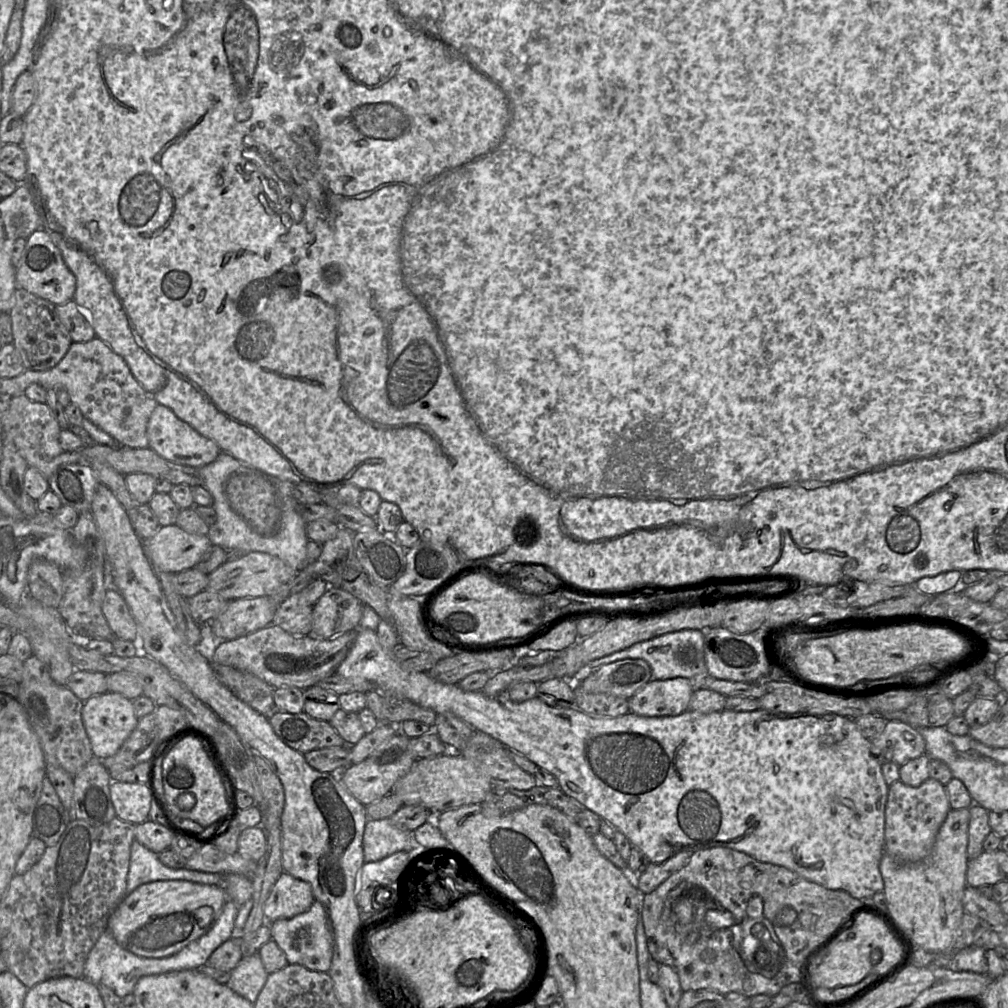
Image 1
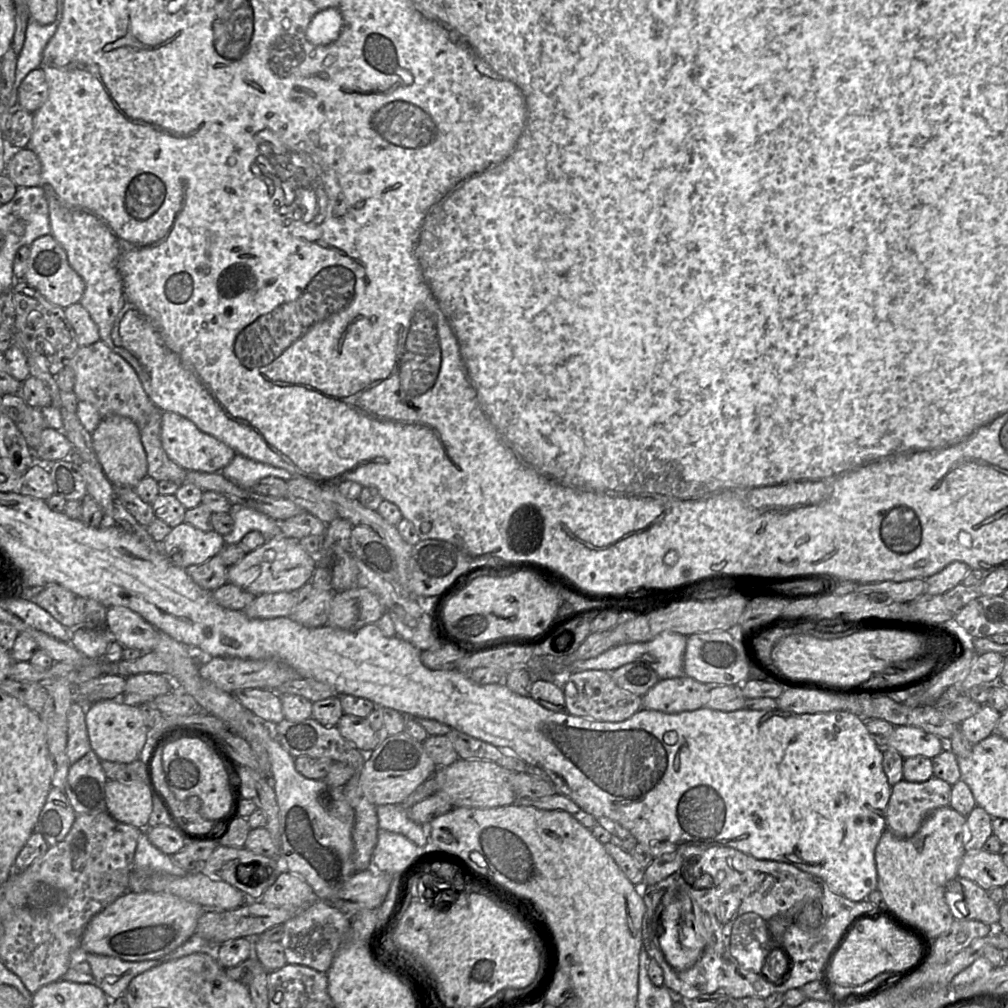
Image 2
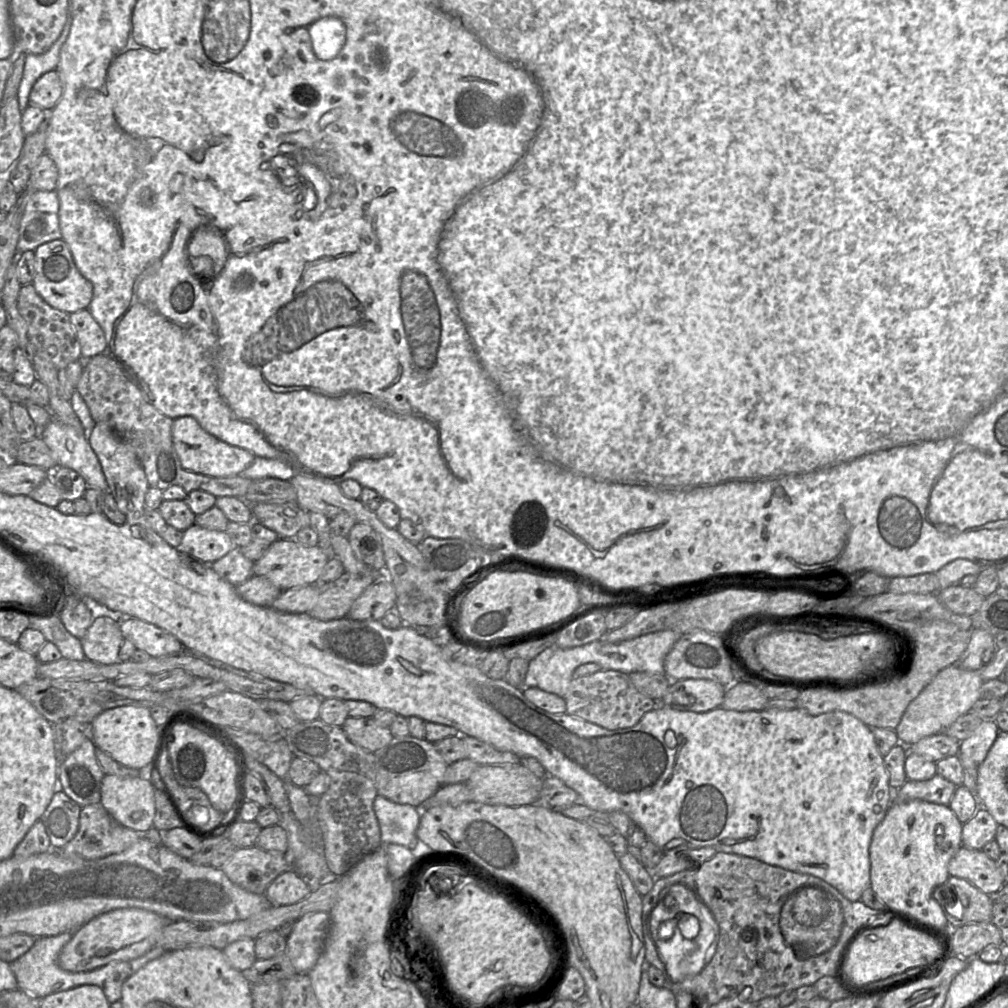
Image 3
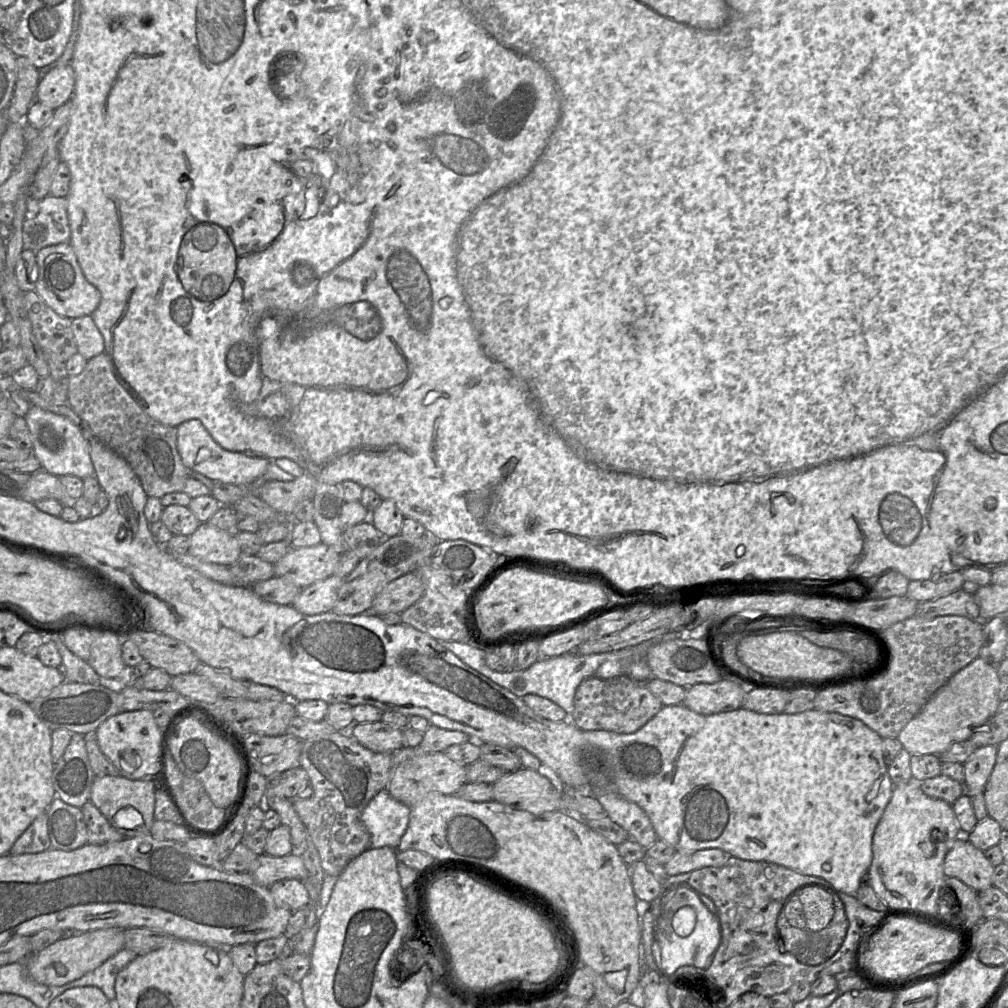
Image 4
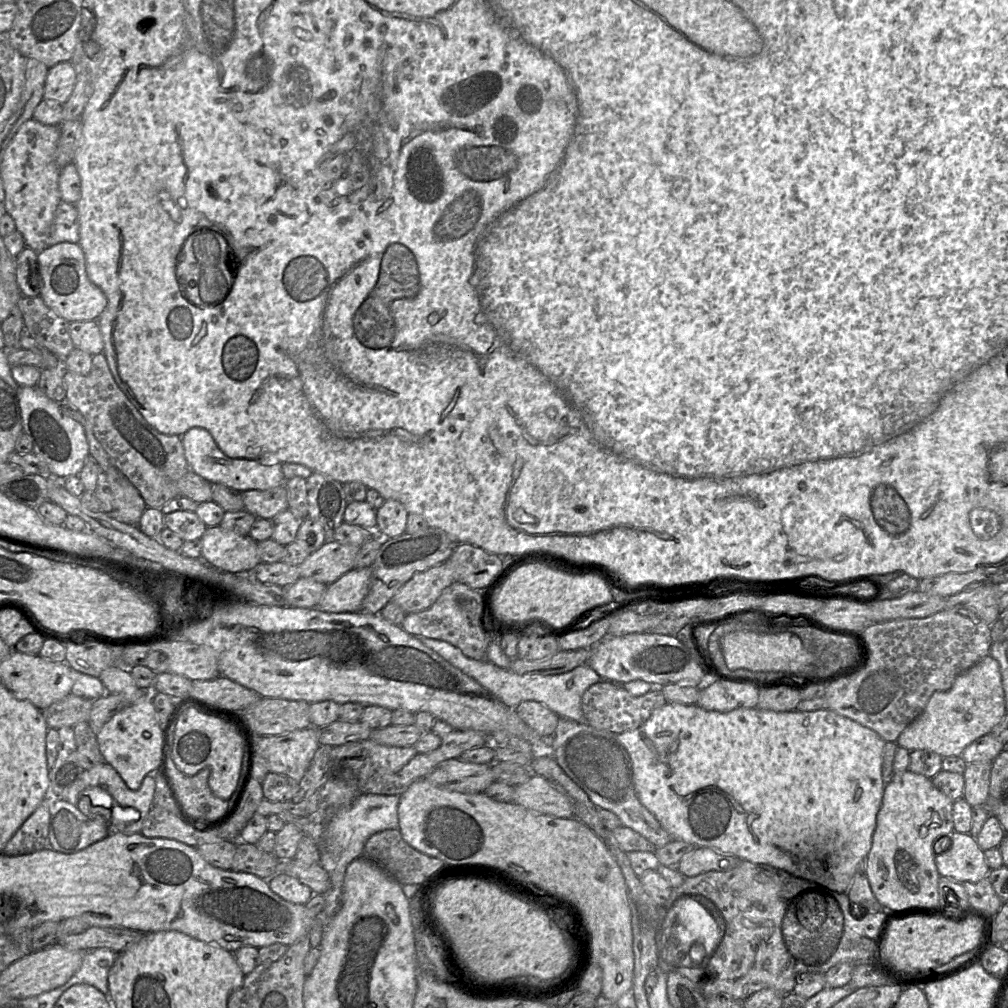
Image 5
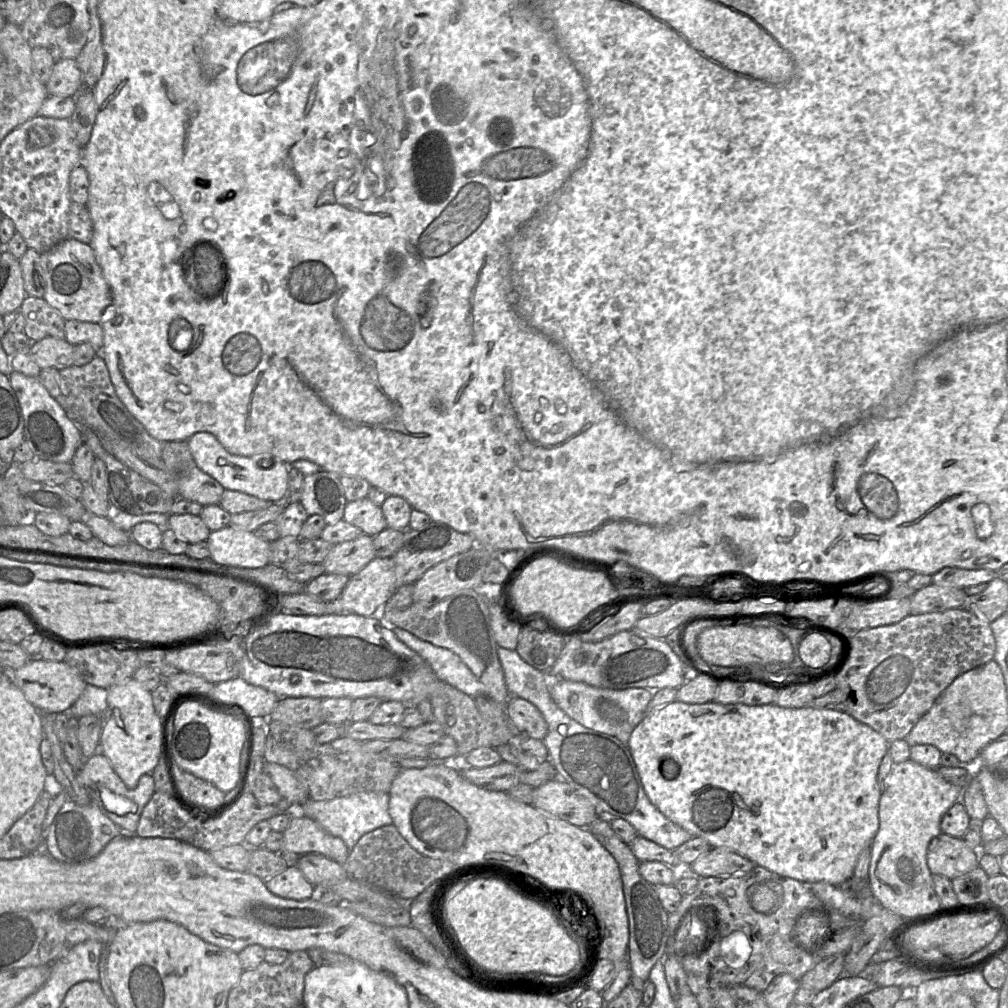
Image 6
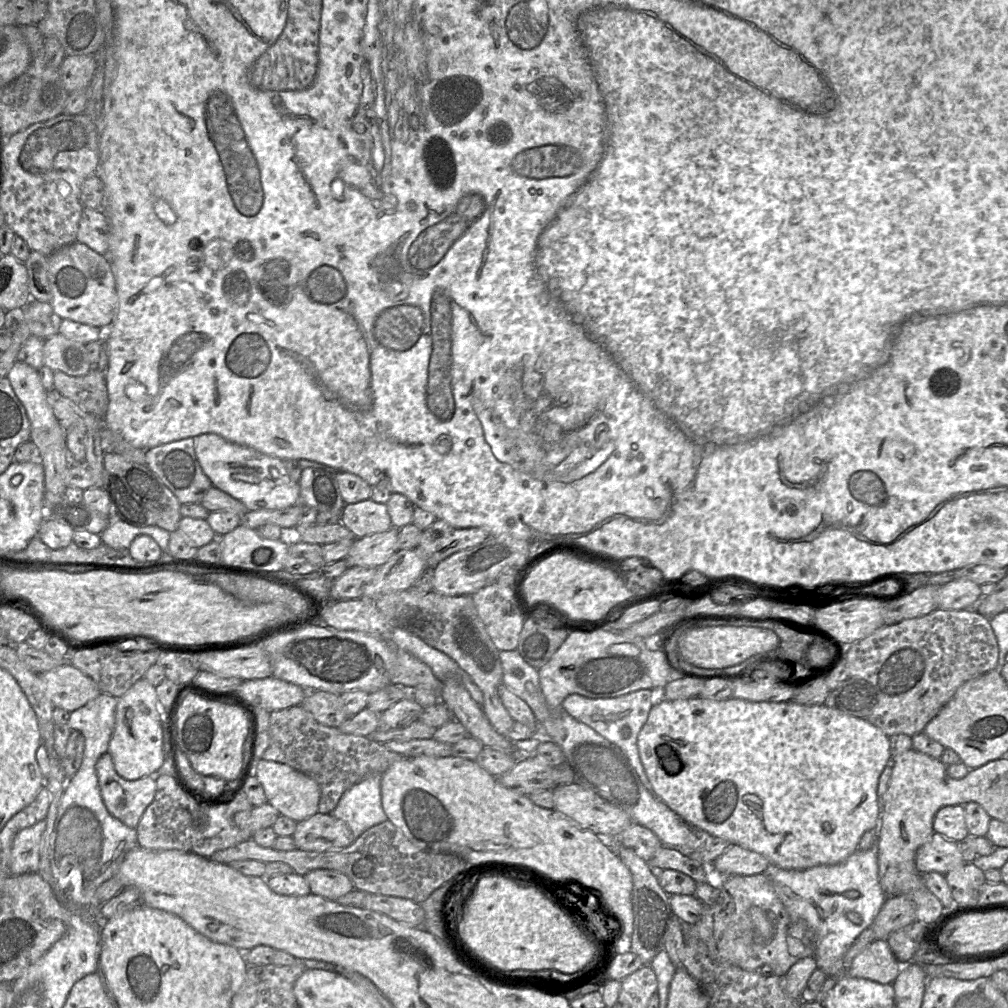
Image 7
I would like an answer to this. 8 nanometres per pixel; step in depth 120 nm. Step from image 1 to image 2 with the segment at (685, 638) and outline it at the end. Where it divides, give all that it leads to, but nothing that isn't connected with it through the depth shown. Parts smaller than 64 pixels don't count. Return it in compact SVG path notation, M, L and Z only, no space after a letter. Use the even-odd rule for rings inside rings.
M663 631L653 639L646 642L630 642L618 644L600 655L586 660L578 660L565 668L561 673L554 675L554 683L563 688L570 674L584 670L605 670L613 671L631 662L645 662L656 672L660 680L684 676L684 654L686 649L687 636L673 632Z

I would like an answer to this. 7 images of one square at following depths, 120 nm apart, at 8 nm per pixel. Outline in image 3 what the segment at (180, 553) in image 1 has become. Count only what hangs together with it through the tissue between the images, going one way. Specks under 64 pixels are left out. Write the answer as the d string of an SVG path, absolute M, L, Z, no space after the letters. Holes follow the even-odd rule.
M196 524L185 530L182 536L176 549L207 565L221 559L235 547L225 531L209 530Z

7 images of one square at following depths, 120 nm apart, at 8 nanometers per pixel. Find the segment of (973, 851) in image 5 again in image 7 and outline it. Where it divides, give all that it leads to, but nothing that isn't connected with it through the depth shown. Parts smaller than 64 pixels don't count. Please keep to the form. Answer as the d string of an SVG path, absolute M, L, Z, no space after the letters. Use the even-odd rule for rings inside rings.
M936 832L917 850L915 857L916 868L922 874L936 872L946 875L964 864L958 842Z

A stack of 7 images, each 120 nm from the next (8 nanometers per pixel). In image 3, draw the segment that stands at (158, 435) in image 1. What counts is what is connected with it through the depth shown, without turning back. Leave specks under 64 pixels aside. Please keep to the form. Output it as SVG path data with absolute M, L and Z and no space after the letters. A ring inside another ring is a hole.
M192 416L173 419L172 442L181 463L187 470L212 477L231 477L242 473L249 467L255 456L249 451L229 445L206 432Z

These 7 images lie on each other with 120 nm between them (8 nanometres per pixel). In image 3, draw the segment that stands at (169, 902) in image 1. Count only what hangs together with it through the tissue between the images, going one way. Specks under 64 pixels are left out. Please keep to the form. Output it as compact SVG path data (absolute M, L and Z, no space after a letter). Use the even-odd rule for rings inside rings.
M120 908L103 913L72 933L58 955L61 969L73 973L87 972L113 961L129 961L156 947L162 929L169 921L140 908Z

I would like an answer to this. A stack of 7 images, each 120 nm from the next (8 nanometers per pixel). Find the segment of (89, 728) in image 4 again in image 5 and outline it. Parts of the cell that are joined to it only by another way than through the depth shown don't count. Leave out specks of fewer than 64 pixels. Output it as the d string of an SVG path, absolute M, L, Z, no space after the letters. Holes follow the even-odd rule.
M70 693L62 700L42 709L42 714L49 728L73 727L80 721L88 720L93 701Z

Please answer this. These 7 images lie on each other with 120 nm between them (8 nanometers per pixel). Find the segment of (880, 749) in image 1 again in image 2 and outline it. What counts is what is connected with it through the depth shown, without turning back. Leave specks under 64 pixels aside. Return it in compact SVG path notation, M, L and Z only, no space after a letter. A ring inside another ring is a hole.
M895 726L887 748L895 749L904 758L925 756L930 759L939 755L943 749L943 740L911 726Z

